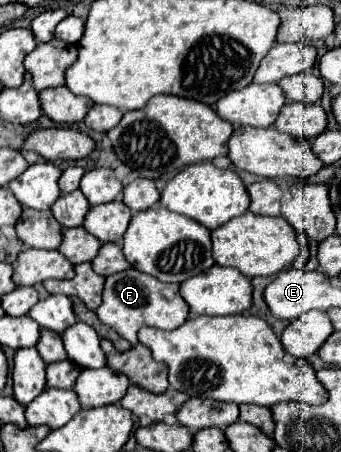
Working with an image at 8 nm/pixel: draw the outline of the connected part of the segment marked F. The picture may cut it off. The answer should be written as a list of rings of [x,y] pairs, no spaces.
[[[128,268],[106,278],[102,306],[96,310],[96,314],[102,324],[114,328],[122,338],[126,338],[134,346],[138,330],[142,326],[156,326],[162,330],[174,330],[176,326],[182,326],[188,318],[188,304],[182,300],[178,284],[164,284],[154,276]]]

